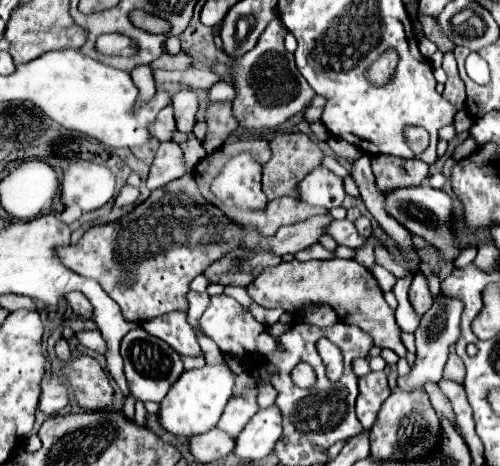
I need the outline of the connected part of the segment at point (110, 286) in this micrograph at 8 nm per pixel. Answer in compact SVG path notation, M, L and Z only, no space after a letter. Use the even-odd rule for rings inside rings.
M186 174L180 180L172 180L170 184L154 190L142 204L138 204L132 212L124 214L120 220L92 226L90 230L84 232L84 236L76 244L56 248L56 252L68 270L72 270L84 278L94 278L104 288L104 292L120 306L122 316L128 322L138 324L138 322L146 322L156 316L168 314L172 310L188 310L186 294L190 290L190 282L198 274L202 274L212 264L212 260L220 260L222 256L226 256L226 252L230 252L238 246L244 246L244 248L250 248L256 252L270 252L270 248L272 248L272 252L278 256L284 256L288 252L296 254L298 250L304 250L304 248L316 244L318 238L324 234L324 228L330 222L332 222L332 218L328 214L314 216L310 220L290 224L286 228L278 228L278 232L274 236L258 236L256 230L246 230L244 226L236 224L226 214L222 214L212 202L208 202L198 192L194 176Z

